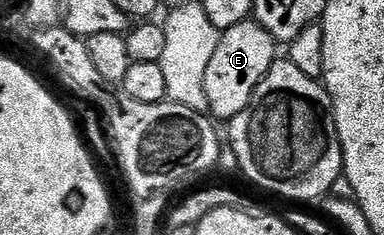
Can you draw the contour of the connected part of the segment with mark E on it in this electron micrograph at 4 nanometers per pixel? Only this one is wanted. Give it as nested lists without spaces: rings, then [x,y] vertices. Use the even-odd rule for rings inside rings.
[[[257,21],[232,25],[232,29],[222,32],[220,45],[216,45],[216,54],[208,65],[208,73],[204,73],[204,93],[208,97],[209,114],[215,120],[235,119],[250,104],[252,93],[275,61],[274,47],[276,40]]]

